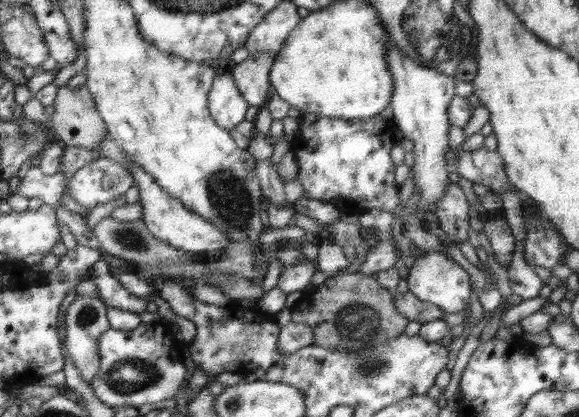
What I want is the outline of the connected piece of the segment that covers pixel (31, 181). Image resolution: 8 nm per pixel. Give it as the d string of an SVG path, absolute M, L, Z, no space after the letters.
M37 163L28 169L26 176L18 183L16 193L24 197L39 197L52 207L58 206L64 191L64 172L59 170L52 175L42 173L41 166Z

